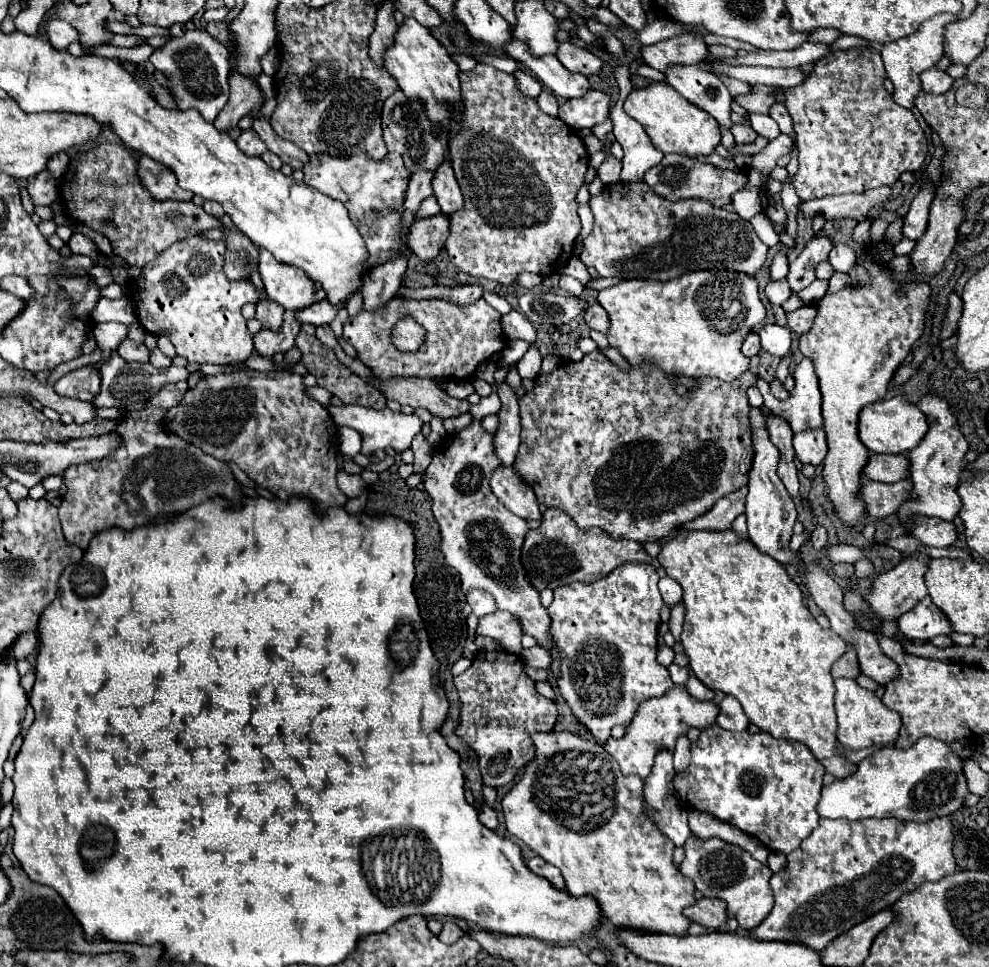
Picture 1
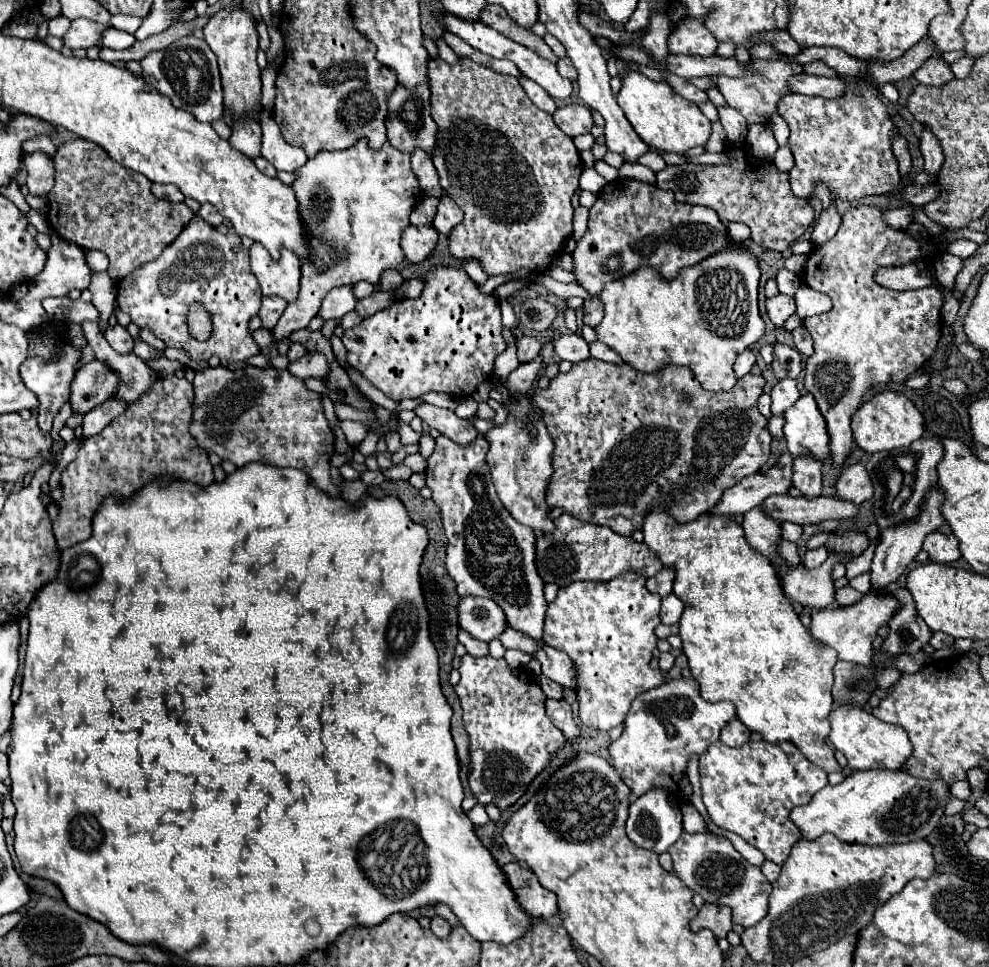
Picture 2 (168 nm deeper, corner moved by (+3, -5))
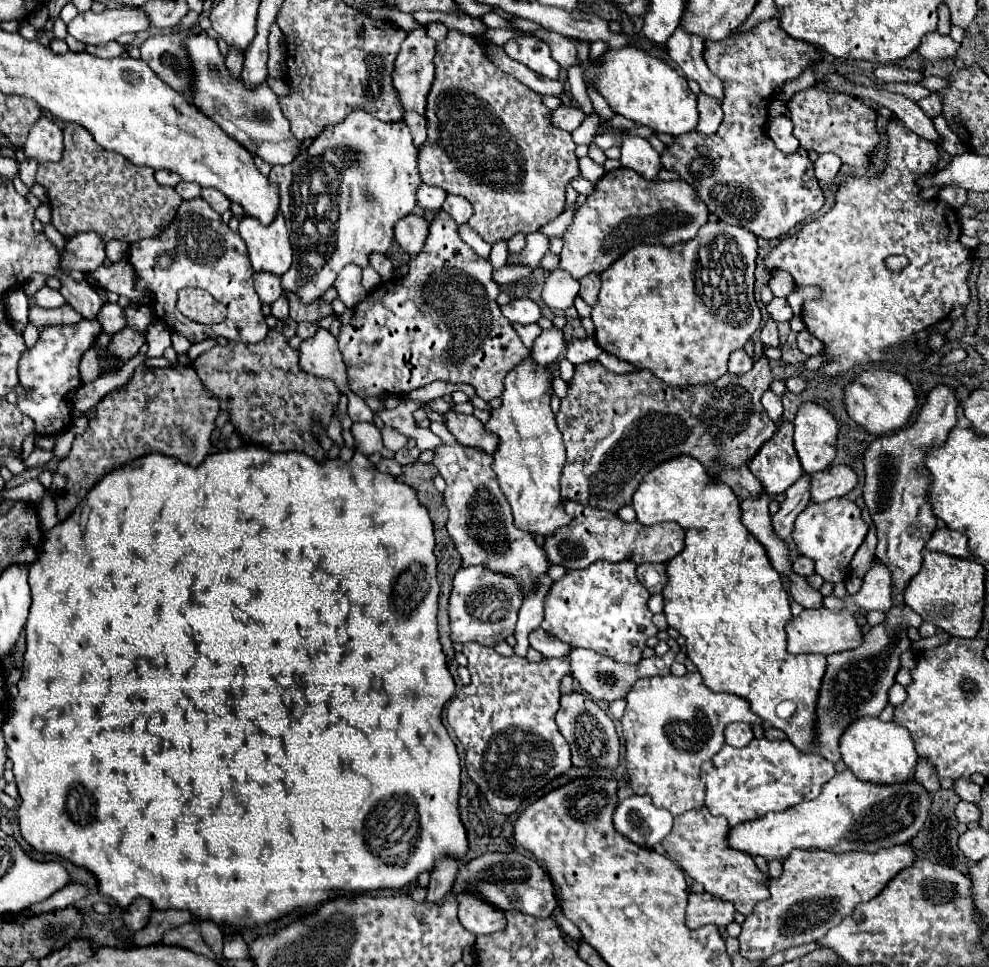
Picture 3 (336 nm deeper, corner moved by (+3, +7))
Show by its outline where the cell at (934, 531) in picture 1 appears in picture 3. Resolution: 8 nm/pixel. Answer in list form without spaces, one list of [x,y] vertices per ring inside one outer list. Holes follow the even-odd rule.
[[[941,528],[935,530],[931,540],[927,542],[929,550],[935,552],[945,552],[949,556],[957,556],[957,558],[971,558],[971,550],[967,548],[967,536],[949,528]]]

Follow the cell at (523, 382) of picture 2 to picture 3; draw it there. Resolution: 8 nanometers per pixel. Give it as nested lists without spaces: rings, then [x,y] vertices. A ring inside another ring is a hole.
[[[553,326],[549,330],[543,330],[541,336],[535,340],[533,358],[541,366],[547,366],[547,364],[553,364],[555,360],[559,360],[565,354],[565,350],[567,350],[567,340],[565,340],[563,330]]]

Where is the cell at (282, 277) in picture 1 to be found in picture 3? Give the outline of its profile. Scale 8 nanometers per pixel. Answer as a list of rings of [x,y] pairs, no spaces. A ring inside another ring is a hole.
[[[281,212],[275,214],[269,226],[263,226],[253,216],[243,216],[239,224],[239,234],[247,244],[255,272],[263,270],[281,276],[289,270],[293,250]]]

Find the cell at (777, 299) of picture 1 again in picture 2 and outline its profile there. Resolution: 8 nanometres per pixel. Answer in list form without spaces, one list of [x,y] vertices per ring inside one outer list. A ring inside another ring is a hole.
[[[777,294],[767,298],[767,314],[775,326],[783,326],[783,322],[795,312],[795,298]]]

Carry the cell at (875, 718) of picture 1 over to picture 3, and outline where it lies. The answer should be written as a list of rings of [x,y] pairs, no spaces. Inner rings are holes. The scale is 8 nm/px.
[[[863,718],[849,726],[845,738],[841,738],[841,758],[859,780],[887,786],[913,780],[919,760],[909,730],[899,728],[895,722],[881,722],[879,718]]]

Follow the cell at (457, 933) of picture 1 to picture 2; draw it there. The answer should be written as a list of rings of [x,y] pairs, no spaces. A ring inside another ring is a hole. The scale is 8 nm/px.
[[[435,916],[435,918],[431,920],[431,932],[433,932],[437,938],[447,938],[447,936],[449,936],[449,930],[451,930],[451,926],[449,926],[449,922],[447,922],[445,918]]]

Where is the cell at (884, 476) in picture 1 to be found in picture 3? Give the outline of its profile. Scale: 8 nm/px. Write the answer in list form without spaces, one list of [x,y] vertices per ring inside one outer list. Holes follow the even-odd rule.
[[[829,466],[817,474],[811,474],[809,492],[811,502],[827,502],[837,496],[845,496],[857,484],[857,474],[849,466]]]

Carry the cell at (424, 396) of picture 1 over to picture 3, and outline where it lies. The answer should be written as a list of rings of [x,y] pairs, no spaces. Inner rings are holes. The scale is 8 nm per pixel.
[[[449,410],[445,418],[449,432],[455,436],[455,440],[461,446],[473,446],[487,454],[493,454],[497,450],[499,438],[493,432],[489,432],[475,416],[465,416]]]

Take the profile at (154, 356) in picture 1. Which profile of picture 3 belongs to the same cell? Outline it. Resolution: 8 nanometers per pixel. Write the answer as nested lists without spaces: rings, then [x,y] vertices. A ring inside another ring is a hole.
[[[125,306],[125,316],[127,316],[127,326],[133,326],[133,330],[147,330],[147,326],[155,320],[155,314],[149,306]]]

